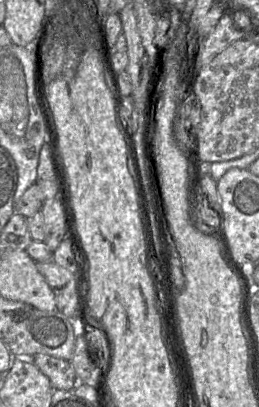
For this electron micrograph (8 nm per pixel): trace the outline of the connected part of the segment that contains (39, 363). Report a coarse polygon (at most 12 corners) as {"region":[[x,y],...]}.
{"region":[[47,354],[33,356],[34,365],[54,390],[78,384],[70,361]]}

